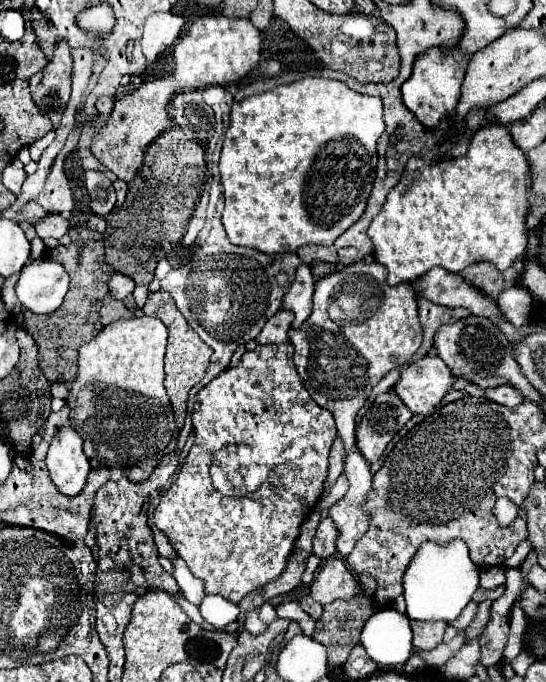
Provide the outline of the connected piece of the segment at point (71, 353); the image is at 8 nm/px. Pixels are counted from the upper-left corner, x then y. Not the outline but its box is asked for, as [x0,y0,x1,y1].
[24,242,110,382]

